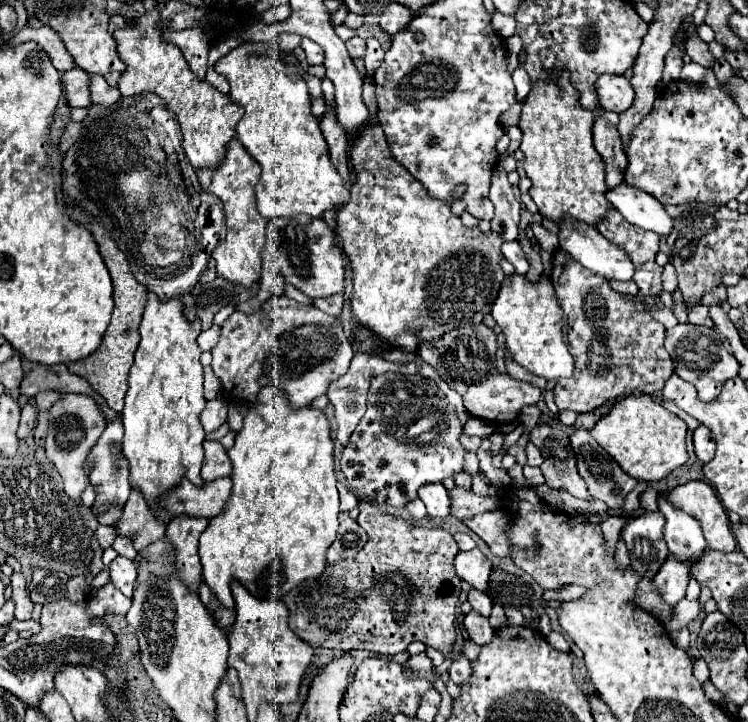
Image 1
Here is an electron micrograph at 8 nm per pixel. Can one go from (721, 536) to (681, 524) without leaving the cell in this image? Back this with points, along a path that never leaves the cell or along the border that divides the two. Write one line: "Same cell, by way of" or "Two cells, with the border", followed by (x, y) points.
Two cells, with the border (664, 495), (674, 507), (681, 509), (685, 514), (691, 515), (700, 522), (708, 549)

